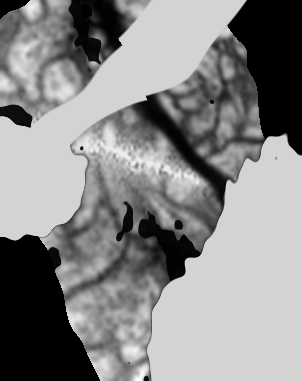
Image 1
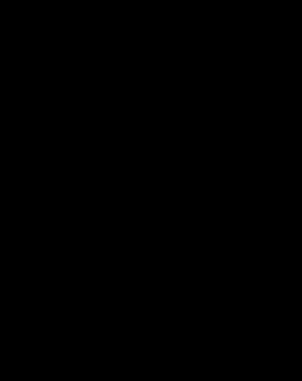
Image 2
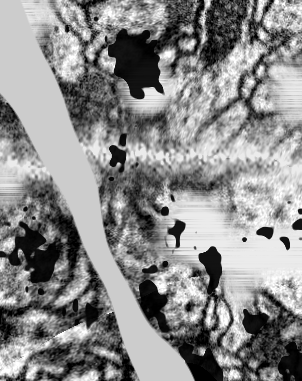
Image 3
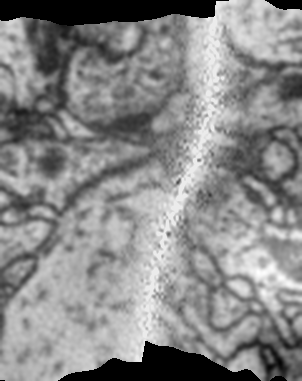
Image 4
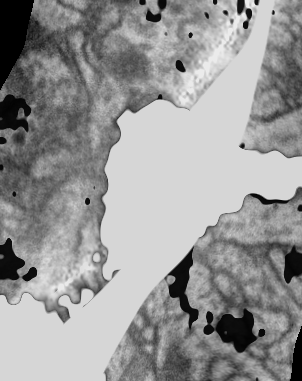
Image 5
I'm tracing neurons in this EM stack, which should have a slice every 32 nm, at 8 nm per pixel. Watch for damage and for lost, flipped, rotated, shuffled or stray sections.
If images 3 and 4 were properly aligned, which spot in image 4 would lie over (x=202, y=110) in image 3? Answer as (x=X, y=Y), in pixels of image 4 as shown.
(x=221, y=245)

